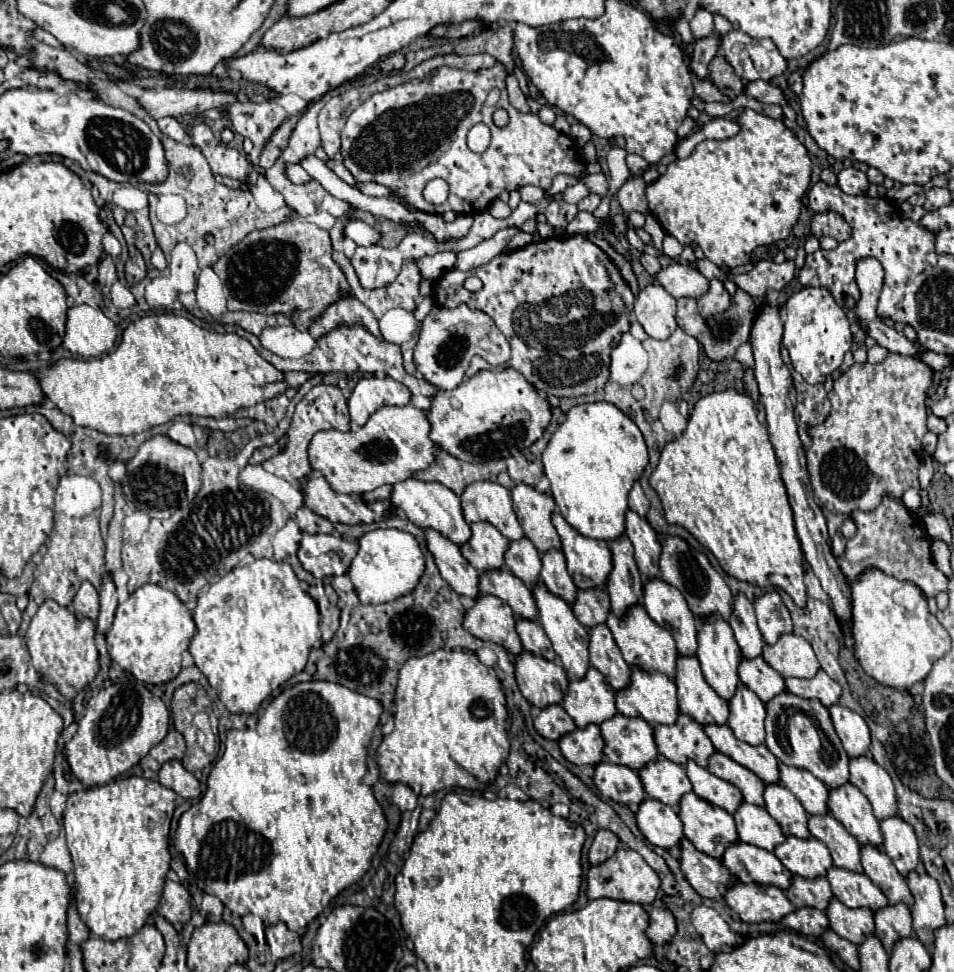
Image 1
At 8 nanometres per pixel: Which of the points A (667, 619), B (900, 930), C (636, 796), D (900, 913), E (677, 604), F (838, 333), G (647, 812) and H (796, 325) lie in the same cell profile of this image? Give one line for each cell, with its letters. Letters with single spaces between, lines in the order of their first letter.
A E
B D
C
F H
G

